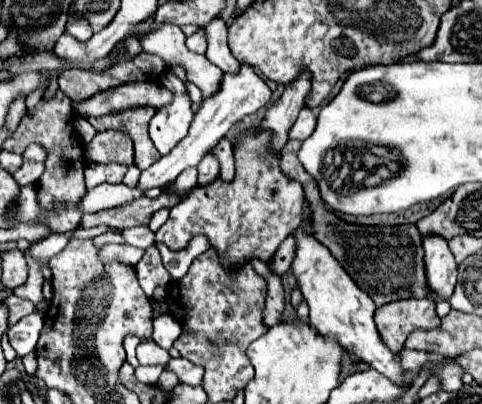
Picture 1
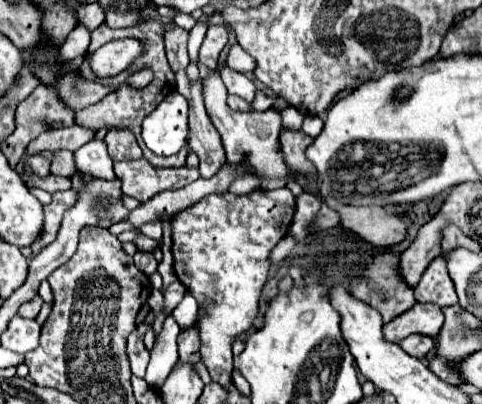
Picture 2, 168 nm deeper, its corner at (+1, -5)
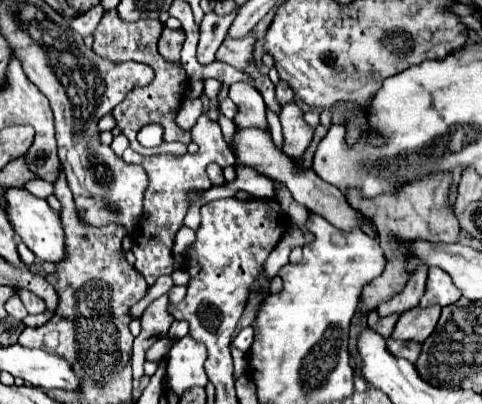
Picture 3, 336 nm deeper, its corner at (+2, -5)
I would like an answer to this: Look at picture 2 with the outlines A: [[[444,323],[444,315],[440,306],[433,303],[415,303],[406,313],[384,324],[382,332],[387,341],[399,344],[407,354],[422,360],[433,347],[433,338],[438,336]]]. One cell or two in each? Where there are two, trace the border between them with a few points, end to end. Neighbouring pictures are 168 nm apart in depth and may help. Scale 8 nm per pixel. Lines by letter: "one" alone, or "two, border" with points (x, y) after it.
A: two, border (432, 338), (429, 335), (414, 333), (403, 337), (397, 342)

